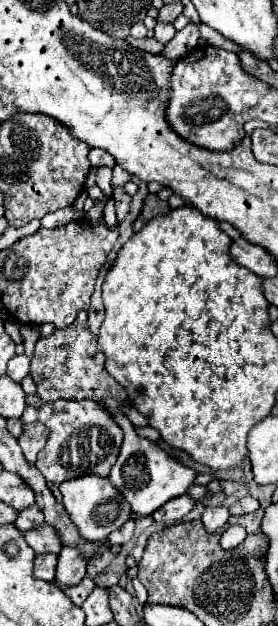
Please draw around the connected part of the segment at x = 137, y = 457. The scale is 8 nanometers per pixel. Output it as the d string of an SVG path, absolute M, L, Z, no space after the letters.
M113 414L113 420L123 428L125 440L109 478L113 486L117 486L121 494L125 494L125 500L131 504L135 514L149 516L171 498L177 498L189 492L189 488L195 484L195 478L197 478L197 472L193 468L183 466L177 458L169 456L163 448L159 448L159 444L147 438L141 438L135 432L135 426L129 422L129 418L123 418L123 414Z

